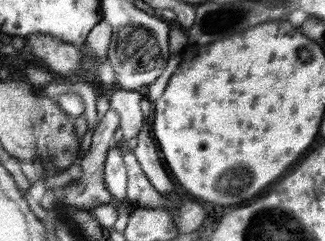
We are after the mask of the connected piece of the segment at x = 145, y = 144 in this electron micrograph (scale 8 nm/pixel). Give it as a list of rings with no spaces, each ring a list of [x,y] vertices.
[[[144,118],[144,124],[138,134],[137,146],[132,150],[136,155],[137,161],[141,164],[144,174],[148,177],[151,185],[161,194],[167,196],[174,190],[174,182],[168,177],[167,171],[164,169],[164,164],[161,152],[156,147],[156,143],[150,136],[151,123]]]

